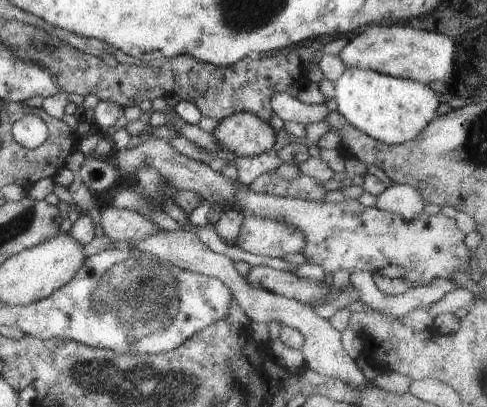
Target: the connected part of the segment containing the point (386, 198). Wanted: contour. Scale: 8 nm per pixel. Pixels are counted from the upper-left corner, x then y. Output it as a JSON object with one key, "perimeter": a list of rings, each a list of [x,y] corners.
{"perimeter":[[[394,183],[377,197],[375,207],[410,220],[423,211],[425,202],[417,190],[410,185]]]}

